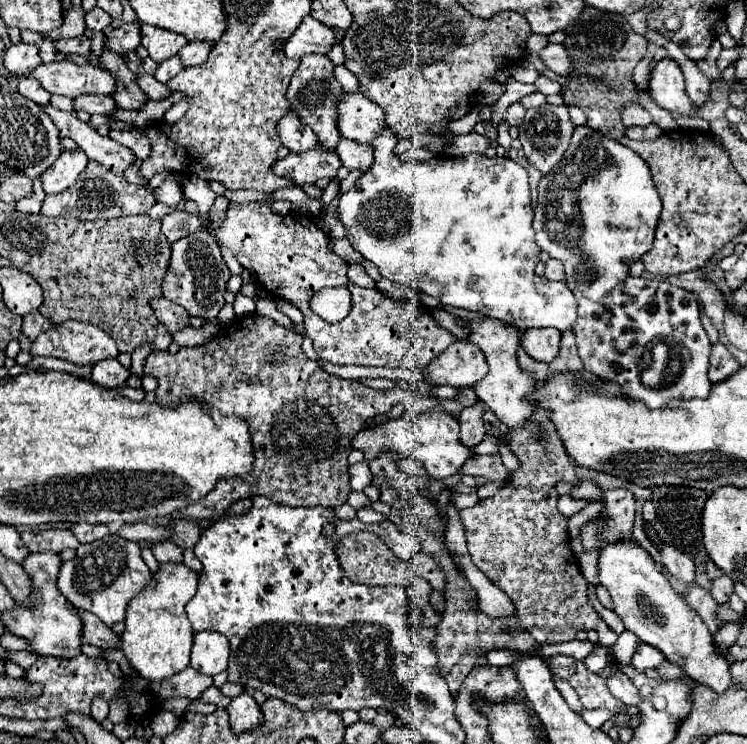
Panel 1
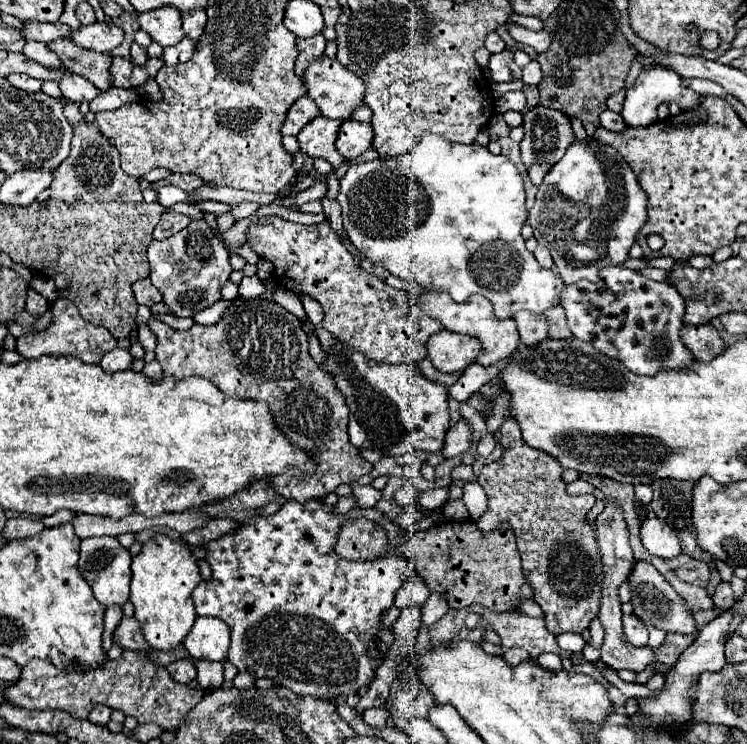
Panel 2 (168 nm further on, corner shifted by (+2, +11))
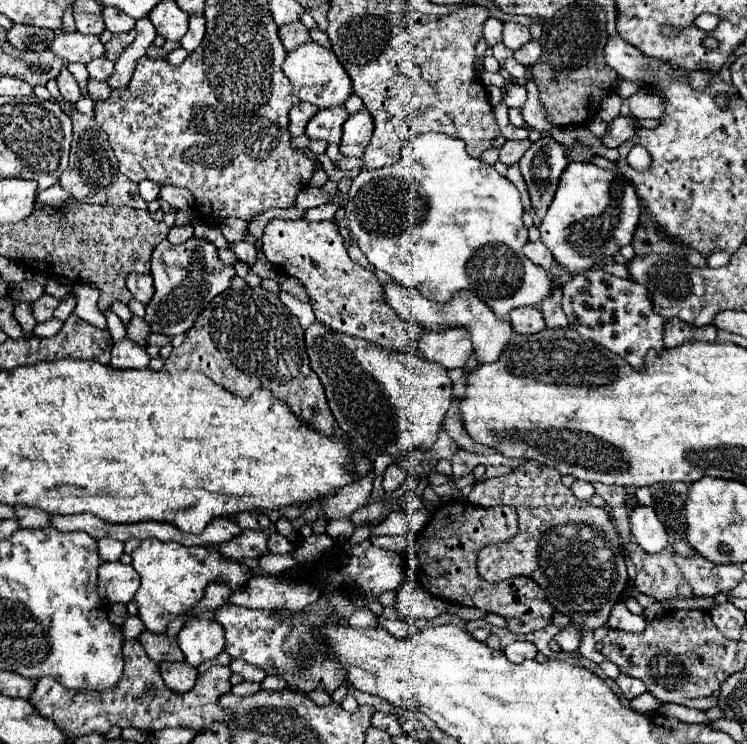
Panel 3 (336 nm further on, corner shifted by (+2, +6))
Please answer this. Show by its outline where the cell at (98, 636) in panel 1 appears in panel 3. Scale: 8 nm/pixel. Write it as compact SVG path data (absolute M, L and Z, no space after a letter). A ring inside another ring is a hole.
M143 631L137 639L143 645L145 653L153 661L157 661L157 663L163 663L163 661L183 661L183 653L181 653L175 637L155 635L151 631Z

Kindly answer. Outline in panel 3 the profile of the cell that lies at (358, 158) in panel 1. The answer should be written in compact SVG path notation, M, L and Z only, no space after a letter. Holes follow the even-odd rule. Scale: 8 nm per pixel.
M367 109L349 115L343 123L343 139L339 151L347 157L363 157L365 147L369 145L373 135L373 119Z

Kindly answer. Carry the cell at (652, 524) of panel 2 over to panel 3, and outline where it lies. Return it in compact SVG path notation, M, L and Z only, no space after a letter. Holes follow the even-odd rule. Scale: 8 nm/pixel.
M637 507L631 513L631 533L639 547L647 553L659 553L669 545L667 531L657 519L653 507Z

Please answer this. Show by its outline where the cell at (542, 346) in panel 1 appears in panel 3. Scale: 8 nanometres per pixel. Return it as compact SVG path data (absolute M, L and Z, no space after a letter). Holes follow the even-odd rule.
M517 307L509 313L509 319L519 335L533 335L545 329L543 315L537 307Z

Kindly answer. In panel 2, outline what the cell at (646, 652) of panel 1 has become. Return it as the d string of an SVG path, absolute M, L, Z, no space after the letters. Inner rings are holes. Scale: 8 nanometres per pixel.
M635 614L623 616L623 630L633 646L647 646L647 628Z

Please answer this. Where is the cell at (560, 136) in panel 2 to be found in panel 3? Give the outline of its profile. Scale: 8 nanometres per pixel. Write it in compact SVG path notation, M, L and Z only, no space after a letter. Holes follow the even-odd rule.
M543 133L541 139L535 141L519 159L519 167L529 187L533 209L539 217L547 213L559 177L567 165L569 161L565 147L557 143L549 133Z

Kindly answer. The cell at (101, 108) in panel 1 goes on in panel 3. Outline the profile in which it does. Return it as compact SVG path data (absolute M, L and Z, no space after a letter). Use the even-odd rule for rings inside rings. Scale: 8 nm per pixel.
M63 67L63 71L59 73L57 77L57 83L59 83L59 91L61 91L61 97L67 101L67 103L77 103L81 99L81 91L79 91L79 85L75 81L75 77L69 73L69 69Z

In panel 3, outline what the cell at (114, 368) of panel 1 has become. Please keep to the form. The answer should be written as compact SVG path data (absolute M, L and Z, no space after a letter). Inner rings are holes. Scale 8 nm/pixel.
M123 339L121 343L113 345L111 351L111 367L115 369L145 369L149 363L149 355L145 347Z

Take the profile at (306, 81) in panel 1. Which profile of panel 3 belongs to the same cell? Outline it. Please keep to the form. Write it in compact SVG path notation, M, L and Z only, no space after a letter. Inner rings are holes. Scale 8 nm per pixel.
M293 23L293 25L285 25L279 29L279 39L283 41L285 49L297 49L299 45L305 45L307 41L311 41L309 37L309 29L303 23Z

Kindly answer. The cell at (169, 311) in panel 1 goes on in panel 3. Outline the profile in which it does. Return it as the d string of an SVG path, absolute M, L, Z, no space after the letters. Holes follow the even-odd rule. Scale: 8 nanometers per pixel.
M131 273L127 277L127 289L131 291L133 299L141 301L143 305L147 305L147 301L153 297L155 289L153 289L153 279L149 275L137 275L137 273Z

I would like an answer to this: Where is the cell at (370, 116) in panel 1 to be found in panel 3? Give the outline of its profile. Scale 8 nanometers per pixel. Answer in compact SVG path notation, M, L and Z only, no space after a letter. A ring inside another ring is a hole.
M315 41L297 47L295 51L287 53L287 59L283 63L283 71L287 79L293 85L293 95L299 97L301 101L307 101L319 109L331 109L337 105L345 105L345 101L353 95L351 89L351 79L337 61L335 53L317 45Z

